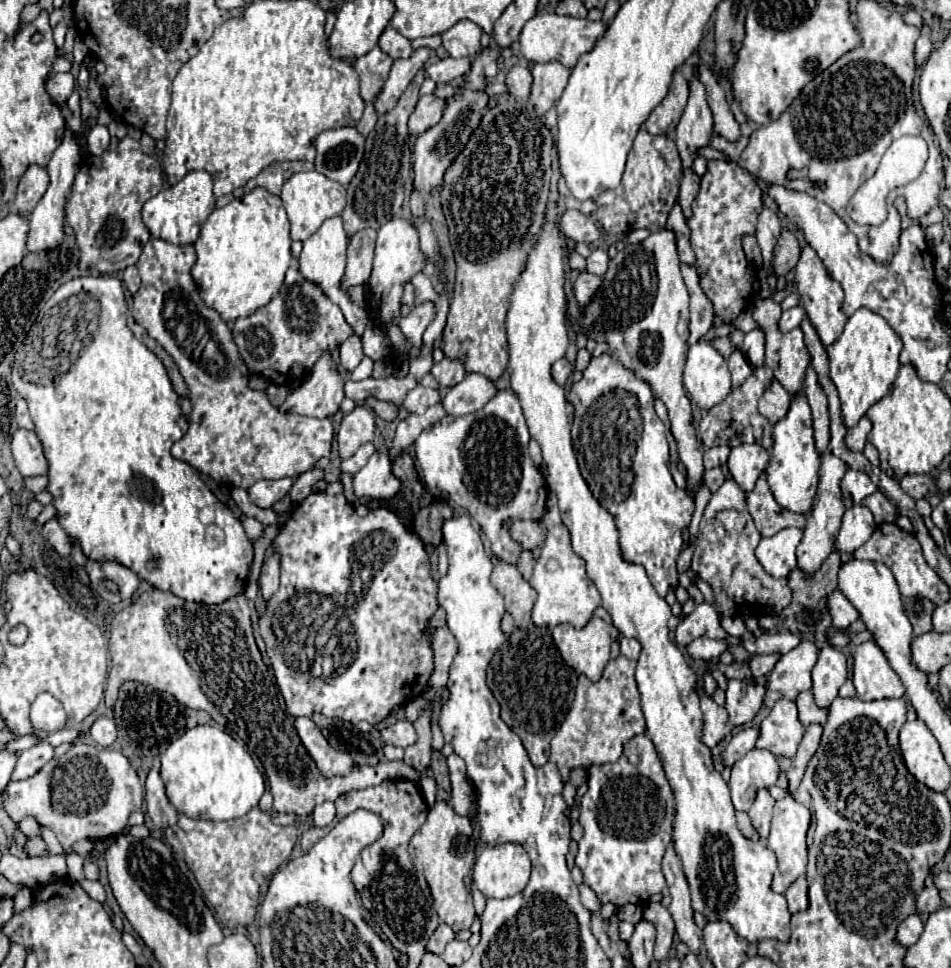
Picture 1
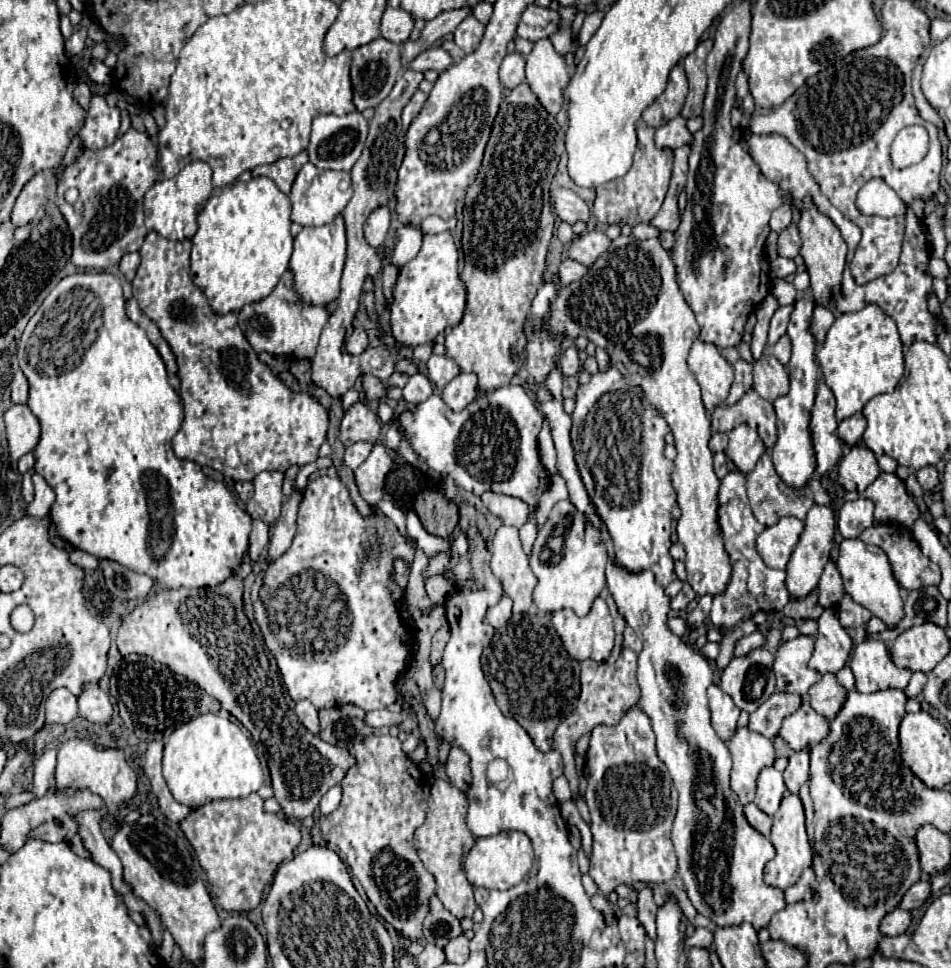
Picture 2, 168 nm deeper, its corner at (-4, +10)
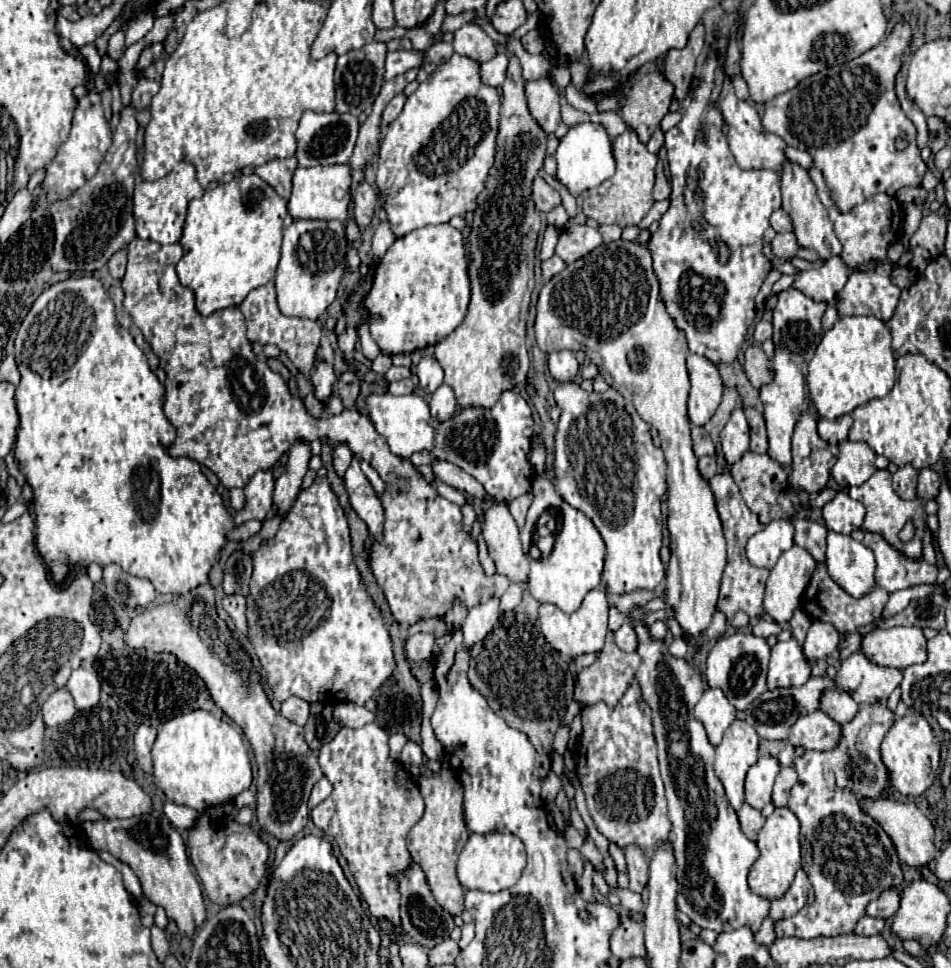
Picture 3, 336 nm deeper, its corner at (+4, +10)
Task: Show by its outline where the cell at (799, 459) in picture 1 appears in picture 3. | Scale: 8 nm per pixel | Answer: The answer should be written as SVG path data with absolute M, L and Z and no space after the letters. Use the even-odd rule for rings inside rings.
M783 290L777 294L779 302L773 310L773 342L775 342L775 360L773 360L773 372L775 378L771 384L761 388L761 402L763 402L763 414L767 422L767 434L769 434L769 456L777 460L781 466L791 466L791 436L795 422L799 420L801 412L805 410L805 376L801 362L809 362L811 354L815 354L817 340L821 340L821 316L827 308L827 304L813 302L799 290Z

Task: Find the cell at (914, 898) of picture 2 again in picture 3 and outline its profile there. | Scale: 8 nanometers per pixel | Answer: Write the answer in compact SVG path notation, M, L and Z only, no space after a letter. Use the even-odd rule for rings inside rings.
M891 888L885 890L875 902L871 902L867 906L867 914L875 916L875 918L883 918L883 920L891 920L893 914L897 912L897 906L901 904L901 890Z

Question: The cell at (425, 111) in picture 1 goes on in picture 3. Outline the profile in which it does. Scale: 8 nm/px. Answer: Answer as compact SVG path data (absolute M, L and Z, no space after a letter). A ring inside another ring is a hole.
M397 94L397 96L395 96L391 102L389 102L389 106L385 108L385 112L383 112L383 118L381 118L383 132L385 132L387 124L391 124L391 122L393 122L393 120L395 120L395 118L401 114L405 100L407 100L407 96L405 96L405 94Z

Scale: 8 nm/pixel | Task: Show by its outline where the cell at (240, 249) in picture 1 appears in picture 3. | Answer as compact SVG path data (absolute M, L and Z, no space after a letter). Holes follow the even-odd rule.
M257 174L235 176L231 182L217 184L205 190L201 198L189 202L181 236L187 256L179 260L177 276L183 286L195 292L199 314L209 316L215 310L239 306L251 290L273 280L285 216L287 200Z

